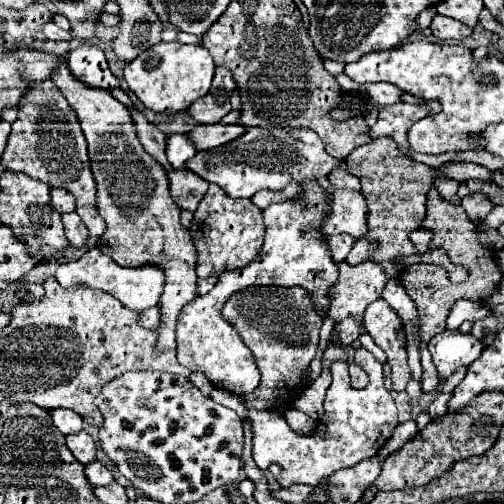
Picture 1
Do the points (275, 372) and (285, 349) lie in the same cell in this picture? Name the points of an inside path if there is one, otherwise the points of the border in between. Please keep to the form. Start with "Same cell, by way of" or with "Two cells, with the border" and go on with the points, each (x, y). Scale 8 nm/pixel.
Same cell, by way of (281, 378)

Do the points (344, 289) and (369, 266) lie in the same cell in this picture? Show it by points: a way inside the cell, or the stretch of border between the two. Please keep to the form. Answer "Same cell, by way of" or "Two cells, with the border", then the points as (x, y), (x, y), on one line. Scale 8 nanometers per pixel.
Same cell, by way of (344, 287)

